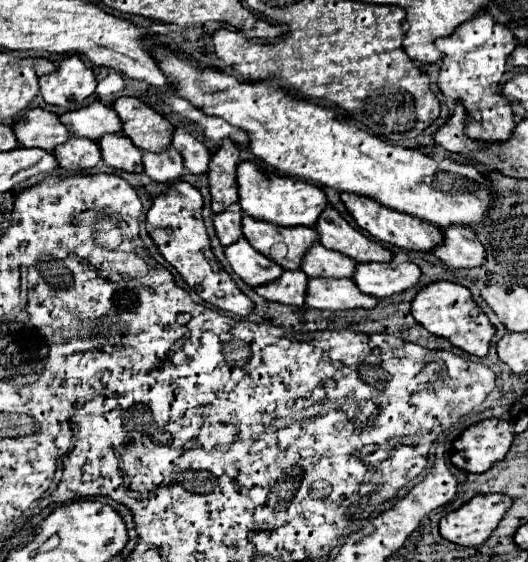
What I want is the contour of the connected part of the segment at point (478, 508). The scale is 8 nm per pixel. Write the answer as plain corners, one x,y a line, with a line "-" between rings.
478,494
462,508
440,518
440,536
460,546
480,546
512,506
510,496

